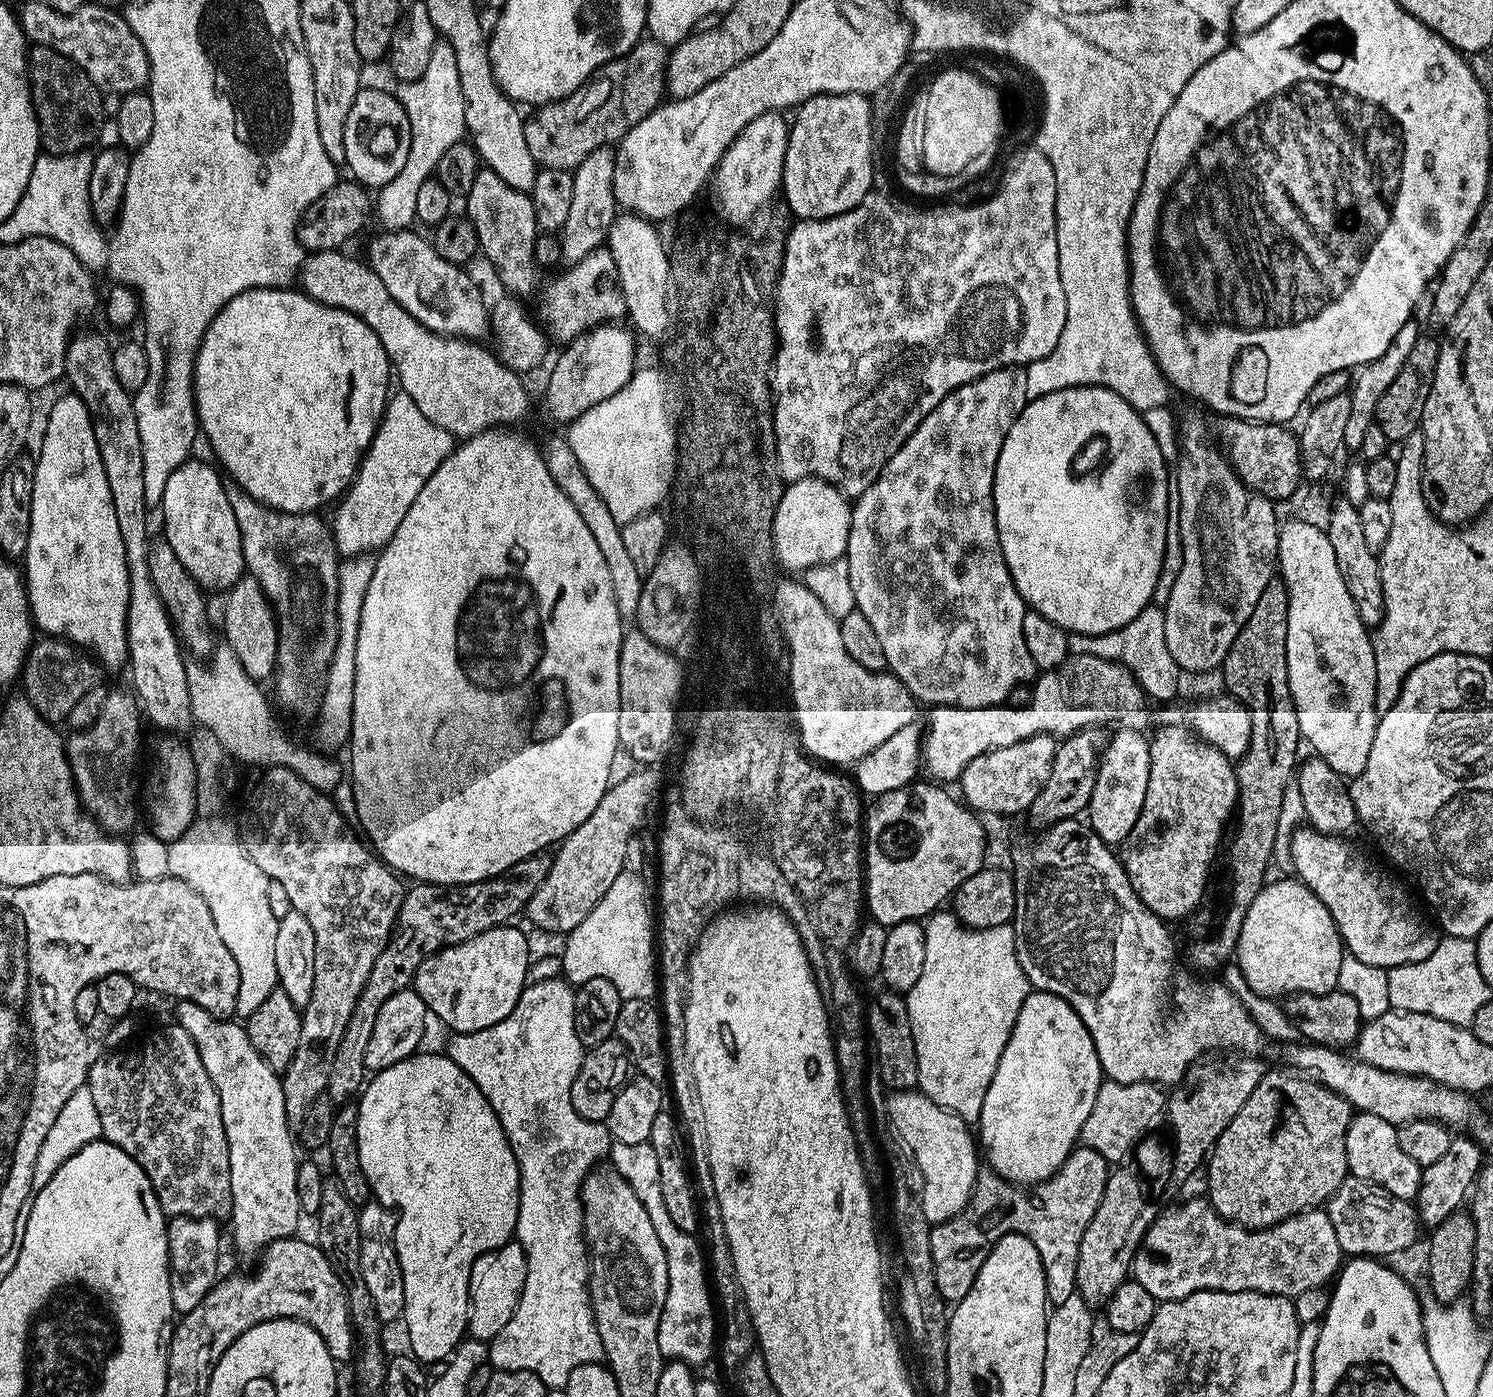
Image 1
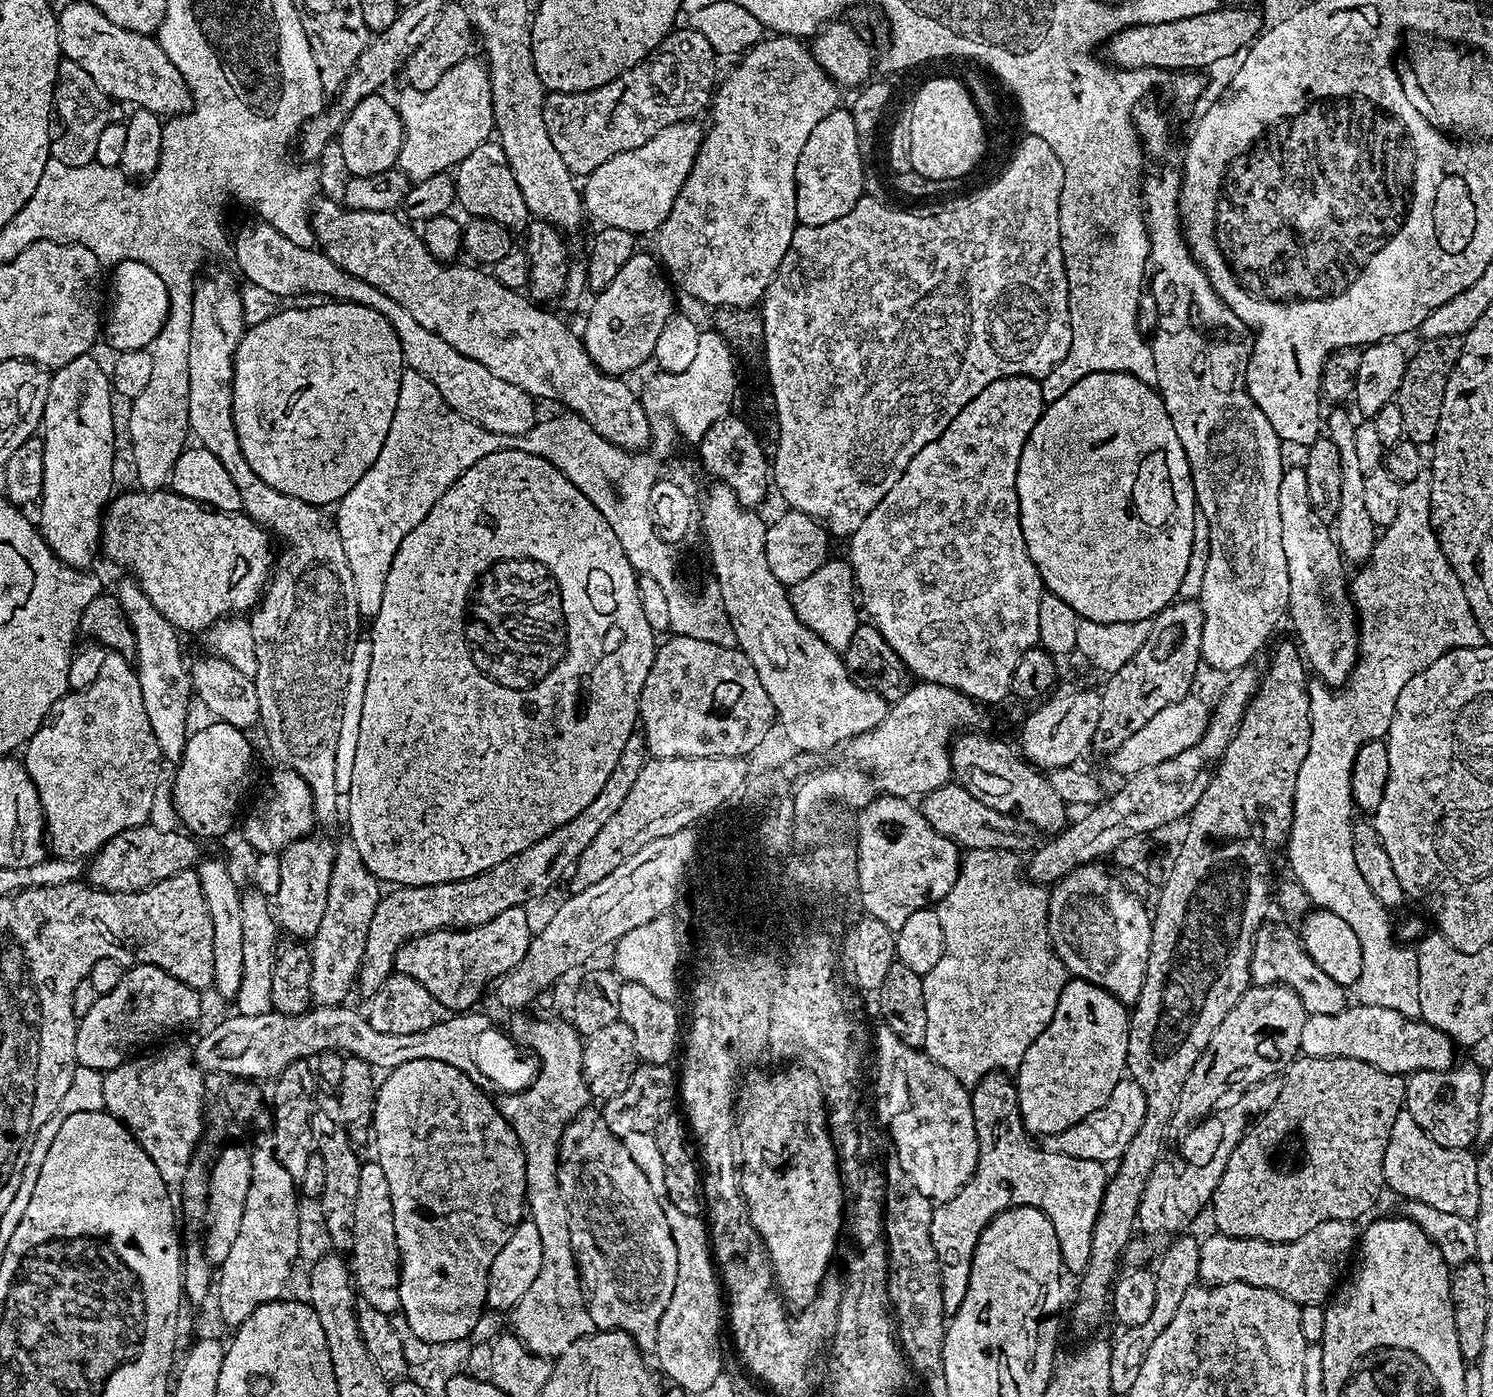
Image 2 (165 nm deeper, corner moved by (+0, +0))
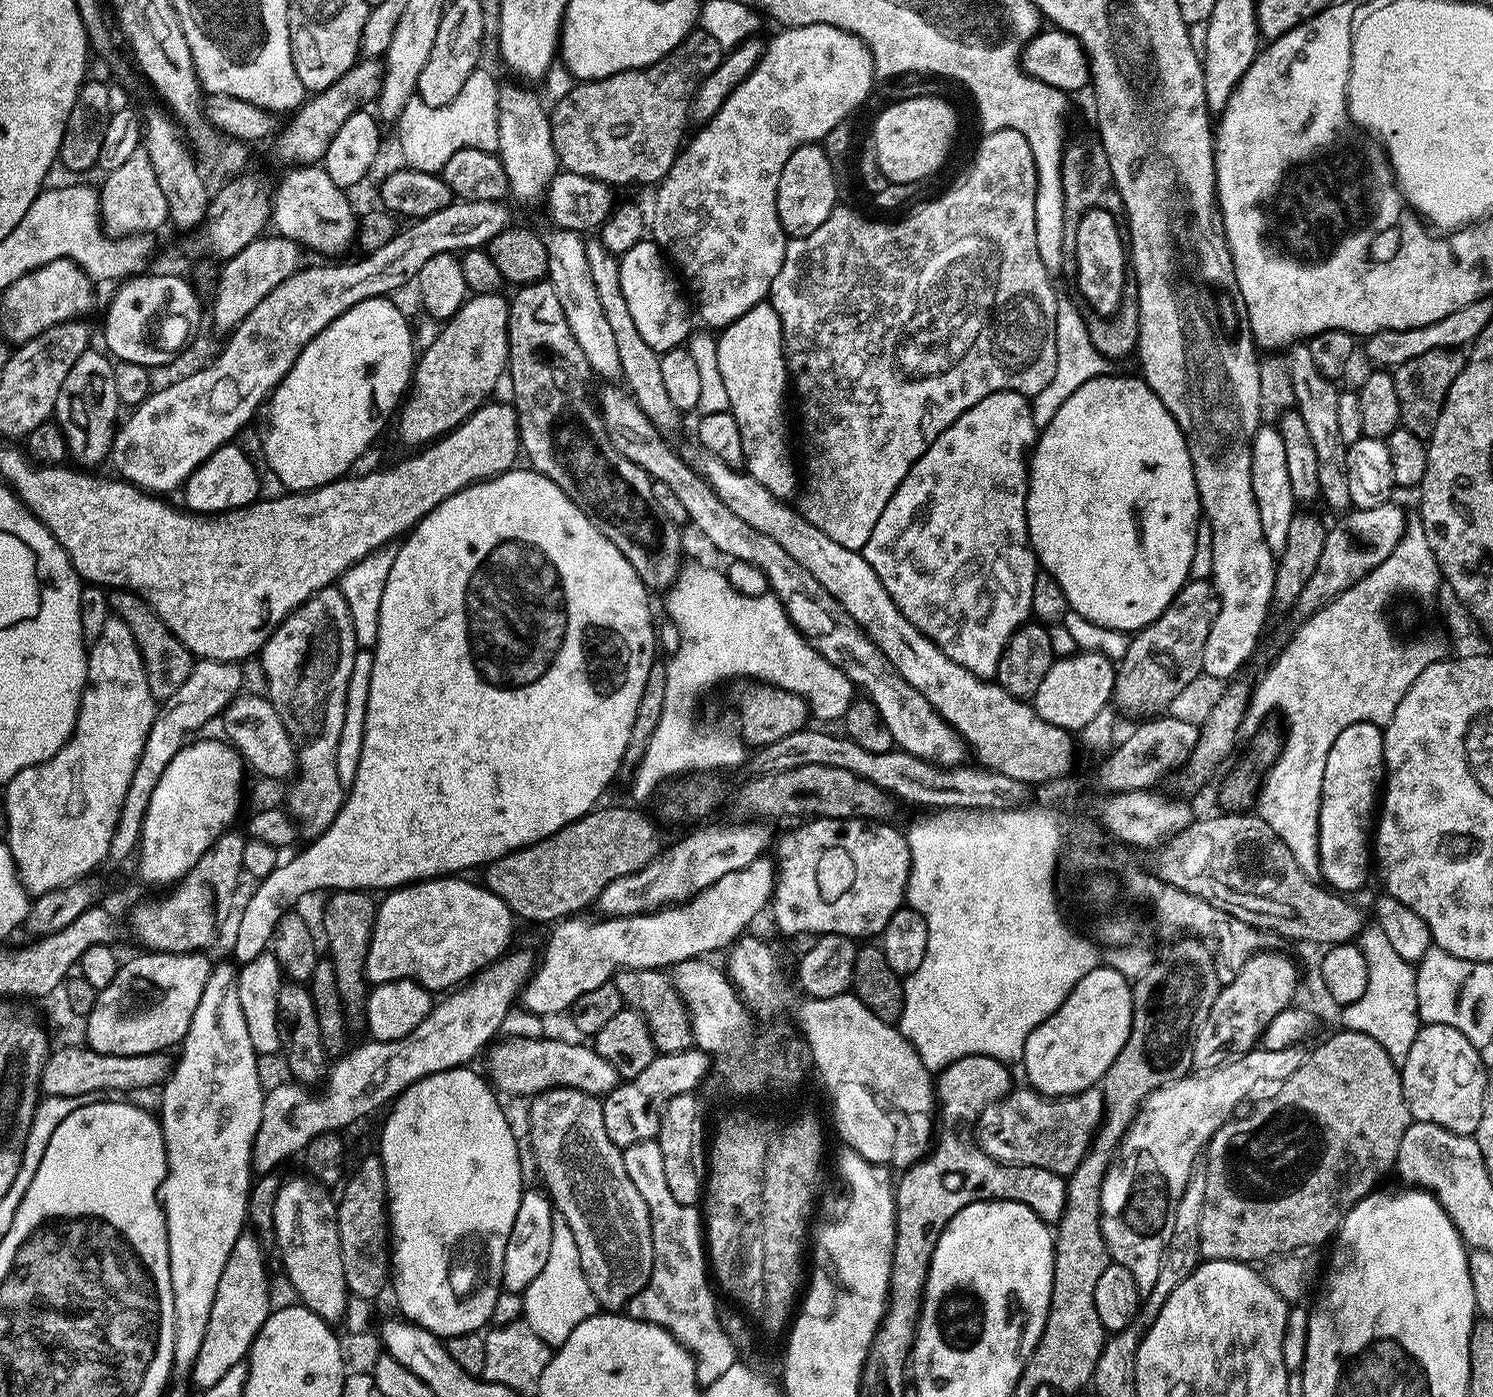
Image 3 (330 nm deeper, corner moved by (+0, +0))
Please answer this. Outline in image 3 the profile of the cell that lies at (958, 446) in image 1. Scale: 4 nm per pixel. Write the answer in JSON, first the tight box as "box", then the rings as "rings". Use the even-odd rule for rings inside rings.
{"box":[863,392,1038,680],"rings":[[[995,392],[986,394],[970,410],[966,410],[958,417],[912,464],[912,469],[906,478],[894,490],[890,502],[886,502],[886,510],[882,510],[882,518],[874,526],[874,534],[870,534],[870,542],[863,548],[866,562],[882,580],[882,586],[890,594],[892,601],[902,610],[908,621],[920,631],[923,636],[929,636],[946,658],[958,662],[966,670],[970,670],[978,678],[992,680],[998,670],[998,662],[1004,653],[1006,642],[1032,616],[1031,599],[1033,597],[1034,578],[1038,571],[1038,561],[1032,550],[1032,543],[1028,541],[1028,515],[1026,514],[1026,498],[1028,497],[1028,466],[1026,457],[1036,443],[1038,429],[1032,417],[1032,402],[1021,392]]]}

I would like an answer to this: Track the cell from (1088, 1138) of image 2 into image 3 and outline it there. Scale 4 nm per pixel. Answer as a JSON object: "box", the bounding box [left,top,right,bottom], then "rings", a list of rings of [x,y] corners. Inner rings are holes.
{"box":[975,1086,1104,1177],"rings":[[[1031,1086],[1013,1087],[996,1103],[988,1103],[975,1121],[975,1143],[999,1164],[1045,1168],[1069,1177],[1085,1156],[1104,1119],[1104,1094],[1099,1087],[1077,1096],[1043,1096]]]}

